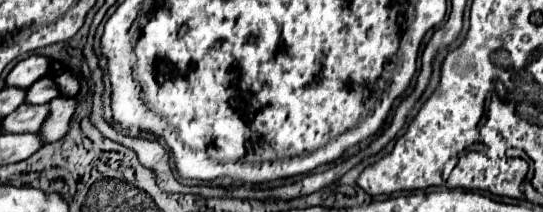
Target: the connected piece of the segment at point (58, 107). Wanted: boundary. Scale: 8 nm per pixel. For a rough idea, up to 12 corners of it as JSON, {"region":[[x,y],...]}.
{"region":[[74,98],[48,102],[48,118],[40,128],[44,142],[56,142],[68,132]]}

